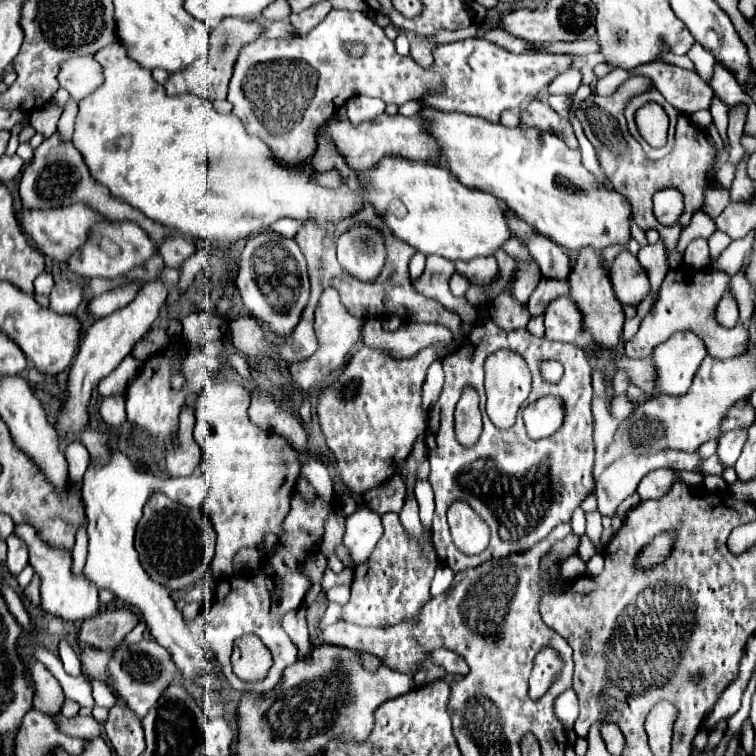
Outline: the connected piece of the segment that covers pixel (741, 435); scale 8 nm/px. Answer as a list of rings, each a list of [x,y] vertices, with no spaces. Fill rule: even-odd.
[[[741,428],[741,430],[731,430],[731,432],[723,432],[721,438],[719,438],[719,460],[725,468],[731,468],[737,458],[741,456],[741,450],[747,442],[747,428]]]

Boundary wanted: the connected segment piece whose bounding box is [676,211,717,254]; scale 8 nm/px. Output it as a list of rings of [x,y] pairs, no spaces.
[[[697,211],[690,224],[682,231],[676,246],[677,251],[683,254],[692,240],[698,237],[709,239],[715,230],[717,226],[714,221],[705,212]]]

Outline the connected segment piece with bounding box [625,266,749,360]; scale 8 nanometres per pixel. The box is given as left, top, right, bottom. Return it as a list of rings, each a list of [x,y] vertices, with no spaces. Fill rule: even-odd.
[[[687,266],[669,270],[663,284],[661,284],[661,296],[651,308],[651,312],[641,320],[641,326],[637,334],[625,344],[625,354],[629,358],[645,358],[653,352],[653,348],[661,342],[665,342],[671,334],[679,330],[693,330],[697,332],[709,350],[709,356],[713,358],[735,358],[743,356],[749,350],[749,330],[745,326],[737,325],[731,330],[725,330],[717,326],[713,320],[713,308],[717,300],[721,298],[721,292],[727,286],[727,276],[723,272],[707,272],[707,270],[693,270]]]

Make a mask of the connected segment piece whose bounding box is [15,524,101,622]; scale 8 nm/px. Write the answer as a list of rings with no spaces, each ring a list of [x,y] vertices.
[[[17,524],[15,534],[27,542],[31,566],[41,576],[41,598],[43,598],[41,608],[45,612],[61,618],[63,622],[81,622],[81,620],[87,620],[91,616],[97,616],[97,612],[101,612],[97,588],[93,588],[91,582],[85,582],[83,574],[75,576],[71,572],[73,558],[71,558],[69,550],[57,550],[57,546],[49,546],[49,542],[41,542],[41,538],[37,538],[37,530],[33,530],[33,526],[29,526],[29,524]]]

